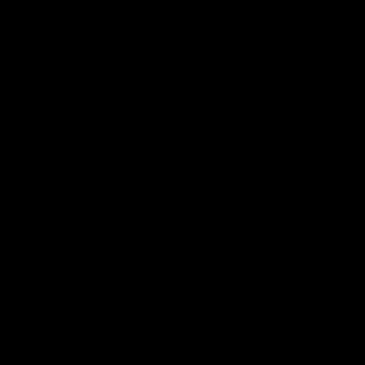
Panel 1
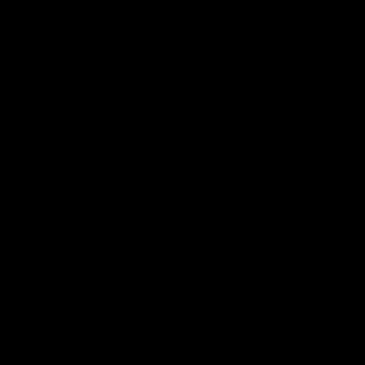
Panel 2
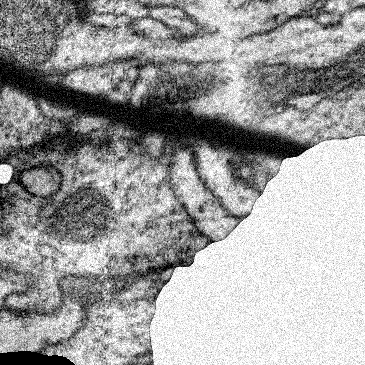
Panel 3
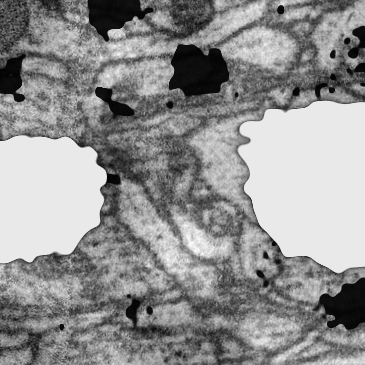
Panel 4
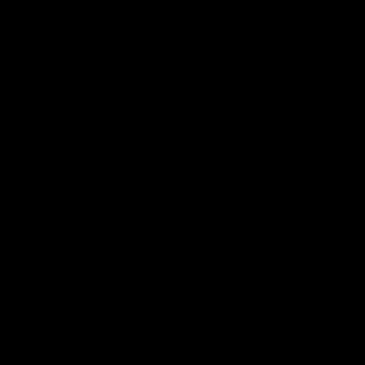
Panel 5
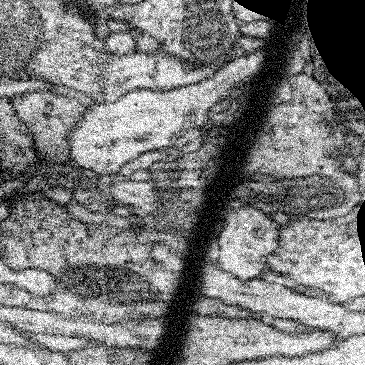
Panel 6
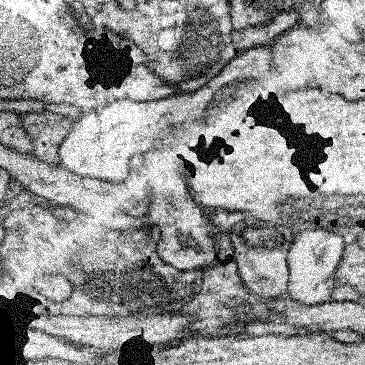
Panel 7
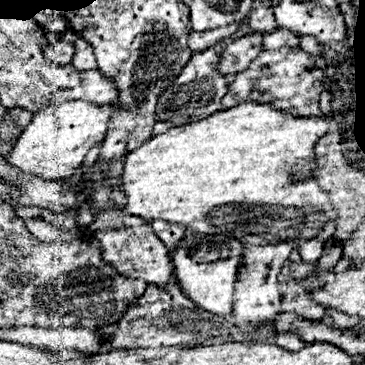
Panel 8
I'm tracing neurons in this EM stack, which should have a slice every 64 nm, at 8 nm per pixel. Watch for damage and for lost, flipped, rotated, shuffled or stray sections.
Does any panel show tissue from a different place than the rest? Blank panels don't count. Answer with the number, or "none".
none

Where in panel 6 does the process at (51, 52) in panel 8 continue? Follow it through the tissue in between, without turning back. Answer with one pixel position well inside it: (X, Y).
(121, 43)

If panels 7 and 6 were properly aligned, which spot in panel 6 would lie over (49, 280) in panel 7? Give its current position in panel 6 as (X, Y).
(35, 275)

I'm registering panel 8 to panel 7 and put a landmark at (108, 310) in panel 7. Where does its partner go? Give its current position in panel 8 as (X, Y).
(52, 320)

